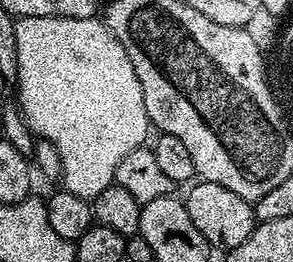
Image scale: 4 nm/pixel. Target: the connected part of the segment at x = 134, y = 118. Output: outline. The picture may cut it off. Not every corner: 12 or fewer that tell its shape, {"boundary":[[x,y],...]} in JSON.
{"boundary":[[100,17],[17,18],[17,98],[92,200],[146,145]]}

